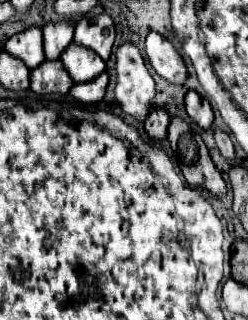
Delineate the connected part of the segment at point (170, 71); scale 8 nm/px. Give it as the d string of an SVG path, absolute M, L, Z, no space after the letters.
M150 32L146 36L144 52L148 56L150 66L160 78L168 80L170 84L184 84L184 80L188 78L188 72L182 56L176 52L172 42L168 42L164 36L156 32Z

